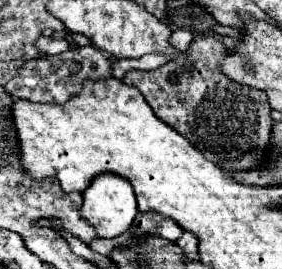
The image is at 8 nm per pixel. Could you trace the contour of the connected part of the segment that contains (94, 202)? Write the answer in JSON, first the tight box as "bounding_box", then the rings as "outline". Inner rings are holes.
{"bounding_box":[81,173,137,231],"outline":[[[103,173],[95,177],[95,185],[83,193],[81,217],[95,225],[95,231],[129,231],[137,215],[135,193],[129,181]]]}

